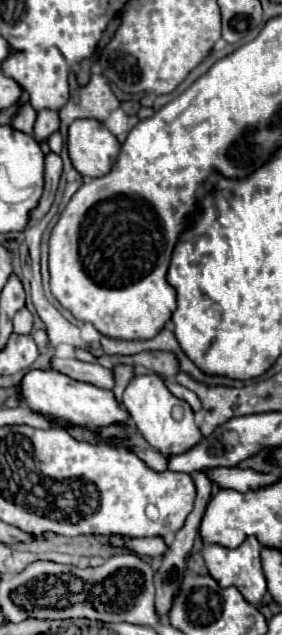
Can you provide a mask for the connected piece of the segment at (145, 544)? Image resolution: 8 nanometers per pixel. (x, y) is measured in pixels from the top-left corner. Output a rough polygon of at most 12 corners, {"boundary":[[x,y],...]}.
{"boundary":[[161,537],[113,539],[137,555],[163,555],[167,545]]}

